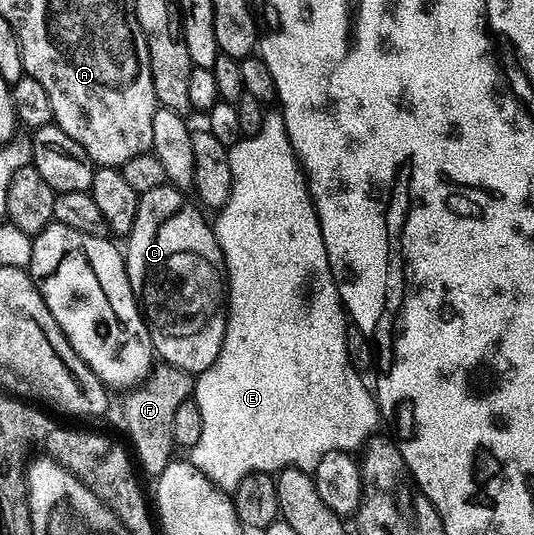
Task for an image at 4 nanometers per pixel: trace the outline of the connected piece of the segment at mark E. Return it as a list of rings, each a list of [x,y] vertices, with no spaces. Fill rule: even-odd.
[[[279,112],[265,113],[262,120],[262,128],[258,132],[241,137],[240,141],[228,147],[228,159],[230,160],[230,176],[232,177],[232,191],[228,197],[228,203],[214,218],[216,239],[220,245],[220,251],[224,257],[226,271],[226,309],[228,323],[222,340],[222,348],[210,364],[195,379],[194,401],[198,404],[198,412],[202,412],[202,436],[198,444],[190,448],[190,461],[192,465],[199,466],[200,471],[225,492],[235,492],[238,484],[247,474],[272,474],[284,469],[285,466],[297,466],[299,470],[315,472],[318,468],[318,460],[326,456],[326,452],[335,450],[347,450],[356,452],[361,449],[373,437],[376,425],[381,425],[380,408],[376,405],[373,391],[364,383],[365,379],[350,364],[348,359],[348,331],[349,319],[346,311],[340,303],[340,293],[336,287],[336,281],[332,279],[332,269],[326,256],[326,244],[322,240],[322,228],[318,224],[316,209],[312,203],[312,197],[308,191],[308,180],[300,169],[300,160],[297,158],[294,148],[290,144],[290,136],[286,132],[284,116]],[[288,410],[296,410],[296,426],[288,430]]]

